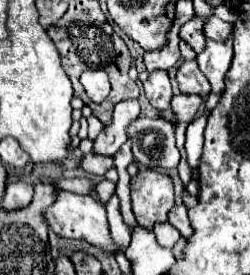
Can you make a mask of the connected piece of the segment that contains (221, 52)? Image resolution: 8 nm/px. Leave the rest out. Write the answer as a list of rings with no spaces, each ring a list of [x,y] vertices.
[[[207,38],[203,52],[197,54],[197,64],[201,72],[211,82],[211,92],[221,94],[225,88],[225,72],[229,70],[233,60],[233,40],[227,38],[227,42],[215,42]]]

